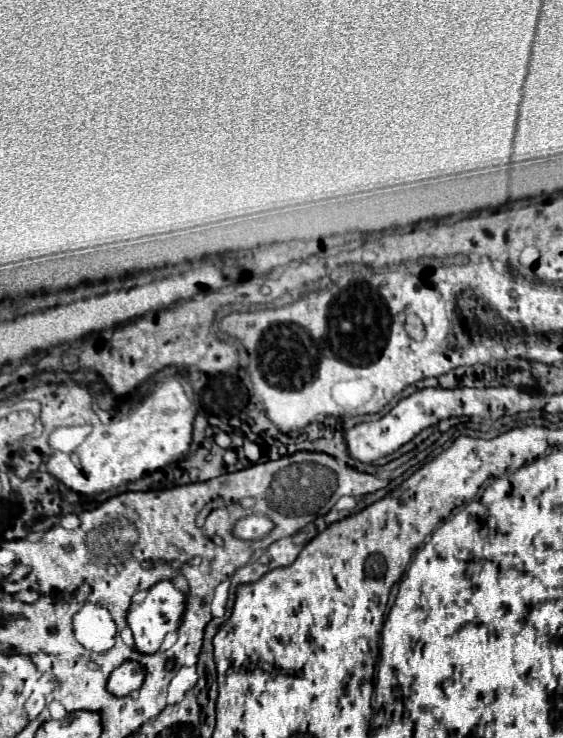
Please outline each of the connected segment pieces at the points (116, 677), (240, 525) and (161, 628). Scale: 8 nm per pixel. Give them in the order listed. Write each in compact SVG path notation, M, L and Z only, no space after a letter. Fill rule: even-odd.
M122 662L108 678L108 690L114 696L128 696L132 690L140 690L142 682L144 682L146 670L140 662Z
M252 514L252 516L246 516L236 522L234 534L244 540L260 540L260 538L268 536L272 532L272 528L274 528L274 522L270 518L266 518L264 514Z
M162 580L158 584L154 584L148 590L148 596L142 604L132 604L128 610L128 626L134 632L134 644L136 650L144 652L144 654L152 654L160 648L164 636L168 632L178 630L180 622L182 622L182 614L186 610L186 592L180 592L172 580Z

